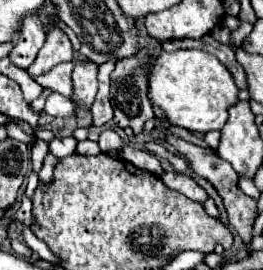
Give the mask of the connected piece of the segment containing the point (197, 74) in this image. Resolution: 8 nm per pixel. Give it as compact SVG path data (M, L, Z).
M164 51L152 67L150 99L164 109L172 125L192 133L208 133L226 125L228 107L238 103L238 87L218 57L206 51Z

